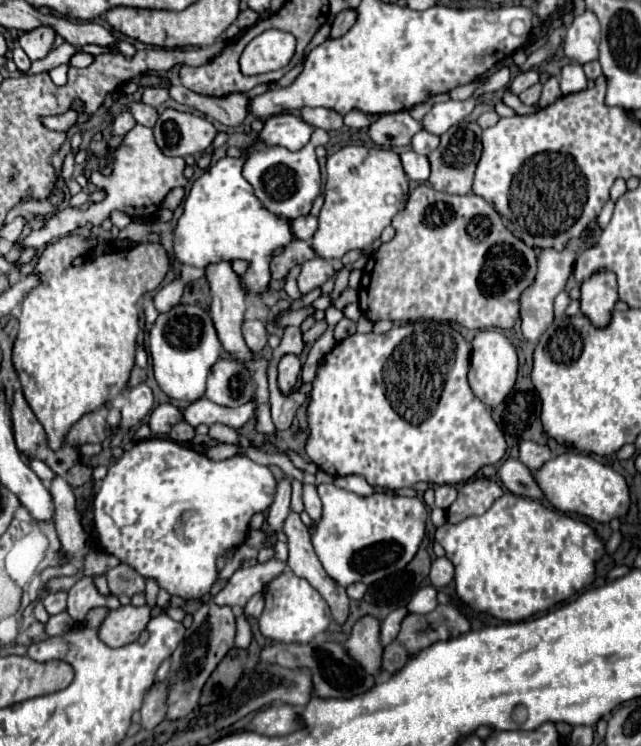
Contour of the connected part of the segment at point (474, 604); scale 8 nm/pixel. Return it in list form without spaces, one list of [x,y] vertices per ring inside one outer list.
[[[505,492],[481,516],[467,518],[459,524],[439,526],[435,542],[445,548],[447,558],[455,566],[457,598],[475,612],[485,612],[505,622],[527,620],[589,586],[595,578],[595,562],[605,554],[605,544],[595,536],[595,530],[589,524],[555,512],[539,500],[523,498],[511,492]]]

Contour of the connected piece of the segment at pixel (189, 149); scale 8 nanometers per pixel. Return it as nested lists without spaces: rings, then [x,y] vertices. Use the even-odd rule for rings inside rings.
[[[167,108],[153,126],[155,142],[165,156],[201,156],[217,130],[207,118]]]

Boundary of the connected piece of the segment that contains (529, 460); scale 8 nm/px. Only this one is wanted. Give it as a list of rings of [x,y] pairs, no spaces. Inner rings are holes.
[[[521,442],[519,460],[531,470],[539,470],[547,460],[551,460],[551,450],[549,446],[541,446],[535,442]]]

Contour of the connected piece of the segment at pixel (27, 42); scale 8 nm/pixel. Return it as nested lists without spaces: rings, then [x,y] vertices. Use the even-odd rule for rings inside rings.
[[[39,26],[33,32],[26,32],[18,38],[19,46],[29,56],[31,62],[45,58],[53,47],[55,30],[51,26]]]

